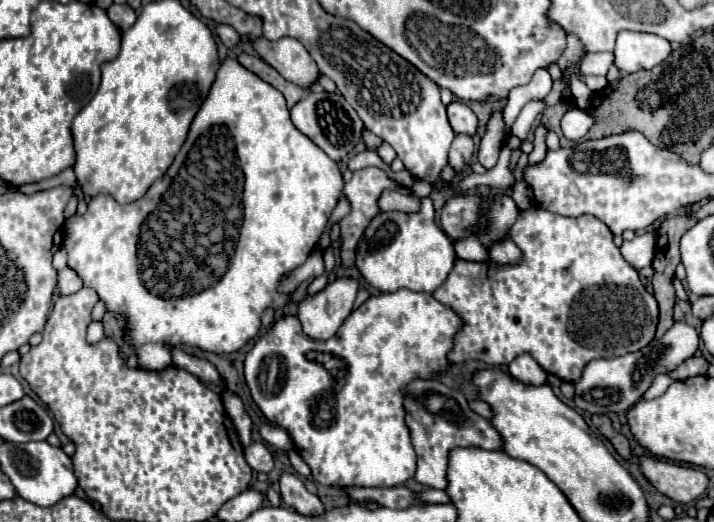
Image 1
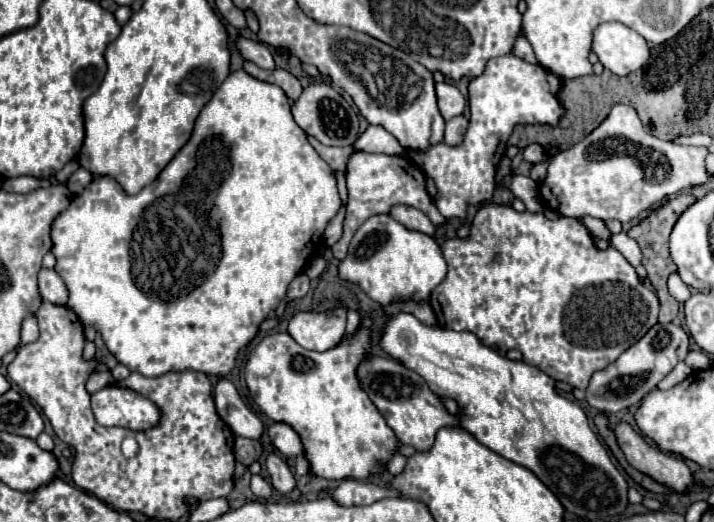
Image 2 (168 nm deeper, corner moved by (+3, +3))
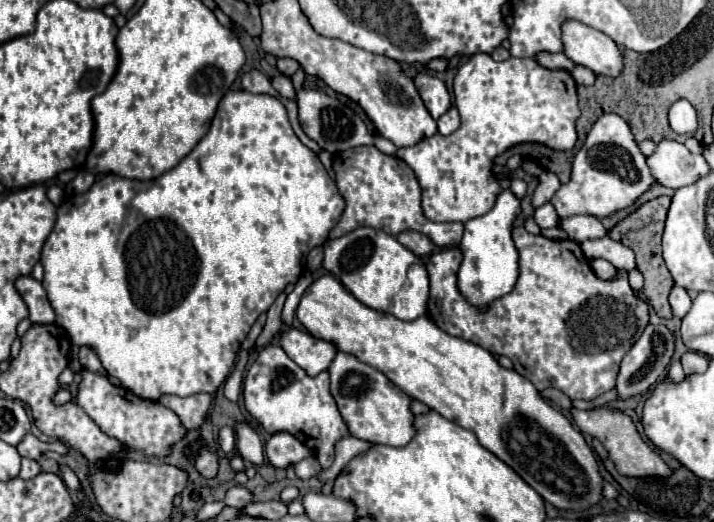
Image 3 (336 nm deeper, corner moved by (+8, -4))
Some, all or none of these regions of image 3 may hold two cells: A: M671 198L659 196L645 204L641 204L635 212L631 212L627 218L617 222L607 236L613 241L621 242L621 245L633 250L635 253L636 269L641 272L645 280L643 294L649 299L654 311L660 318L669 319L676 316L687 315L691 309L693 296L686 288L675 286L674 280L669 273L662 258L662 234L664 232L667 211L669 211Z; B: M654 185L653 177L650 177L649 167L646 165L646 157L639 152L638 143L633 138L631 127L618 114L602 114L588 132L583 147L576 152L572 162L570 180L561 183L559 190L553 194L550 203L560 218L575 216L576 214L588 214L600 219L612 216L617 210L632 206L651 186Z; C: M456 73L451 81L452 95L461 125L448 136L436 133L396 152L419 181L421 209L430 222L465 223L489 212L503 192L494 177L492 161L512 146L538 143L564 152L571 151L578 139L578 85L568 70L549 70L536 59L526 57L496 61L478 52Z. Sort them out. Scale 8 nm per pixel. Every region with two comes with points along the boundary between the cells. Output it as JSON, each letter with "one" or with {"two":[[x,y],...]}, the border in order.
{"A":{"two":[[674,285],[667,298],[673,315]]},"B":"one","C":"one"}

